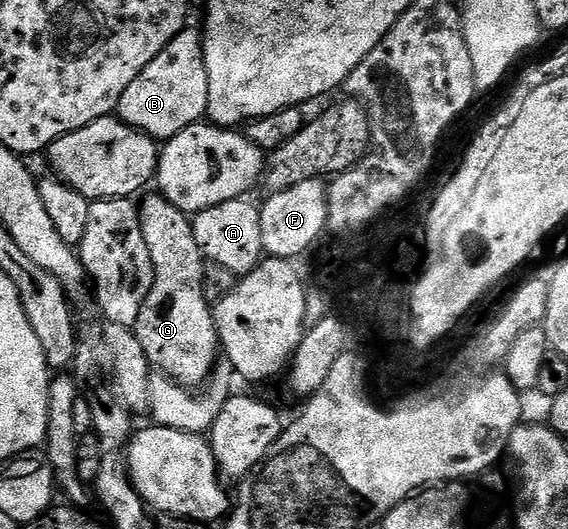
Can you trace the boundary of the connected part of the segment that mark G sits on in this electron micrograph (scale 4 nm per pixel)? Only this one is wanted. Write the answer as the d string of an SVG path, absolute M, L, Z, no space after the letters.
M160 194L148 196L149 195L146 195L144 197L144 199L146 198L145 201L140 201L139 211L141 213L141 229L143 230L143 236L147 238L147 246L151 250L151 262L153 263L153 288L150 290L148 298L145 299L145 305L143 306L143 310L139 314L139 318L137 319L137 323L135 325L137 340L143 346L143 350L147 354L150 365L152 365L156 371L158 368L158 370L161 371L160 375L162 377L168 378L170 381L174 382L174 384L181 385L182 388L197 390L200 389L197 387L199 387L200 384L212 374L213 363L215 363L217 360L217 352L219 356L217 318L214 309L211 307L211 300L209 304L208 298L205 297L205 288L207 289L207 261L205 257L201 255L201 247L199 246L199 242L195 242L195 234L193 233L193 226L190 217L186 215L186 213L180 212L180 210L178 210L177 207L172 204L172 202L165 199L164 196Z

